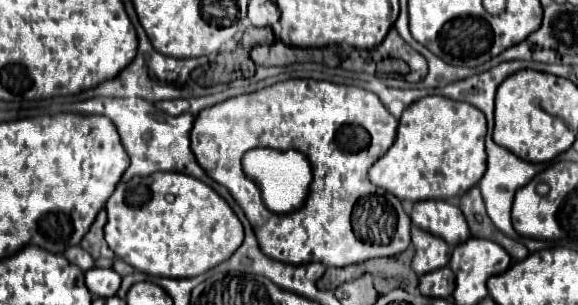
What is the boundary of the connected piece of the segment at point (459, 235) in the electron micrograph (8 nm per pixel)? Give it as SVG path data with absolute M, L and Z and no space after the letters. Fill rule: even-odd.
M443 200L415 202L411 220L415 226L443 238L451 246L457 246L459 242L465 242L471 236L463 212Z

